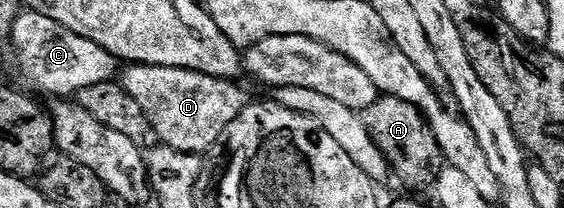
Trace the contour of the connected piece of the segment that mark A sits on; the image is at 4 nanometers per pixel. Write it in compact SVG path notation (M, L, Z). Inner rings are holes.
M387 96L377 97L374 104L370 104L362 111L366 128L374 144L382 151L388 161L388 169L404 182L405 191L424 190L435 187L436 177L440 174L440 167L445 165L444 154L438 148L436 137L424 120L424 115L414 104L406 104L406 100L398 100Z

